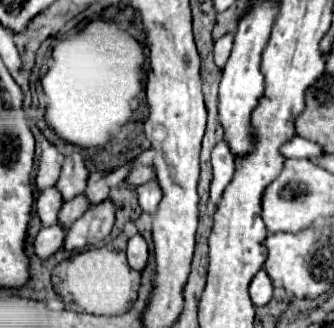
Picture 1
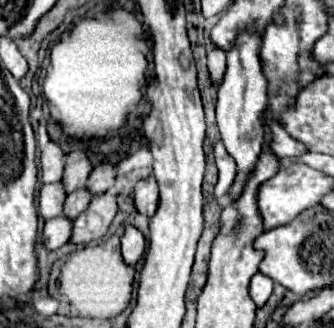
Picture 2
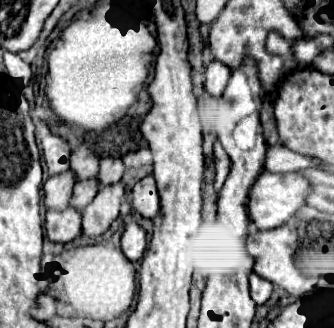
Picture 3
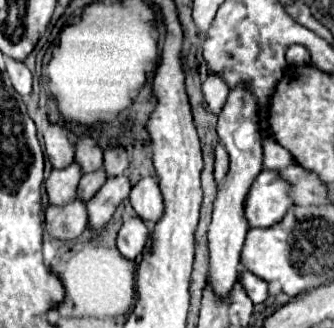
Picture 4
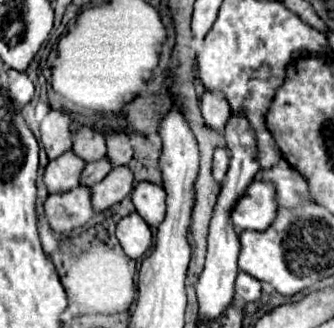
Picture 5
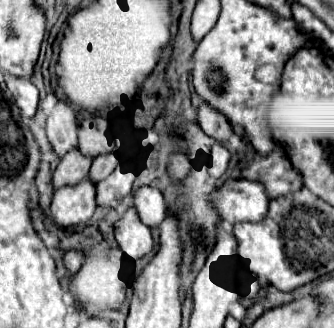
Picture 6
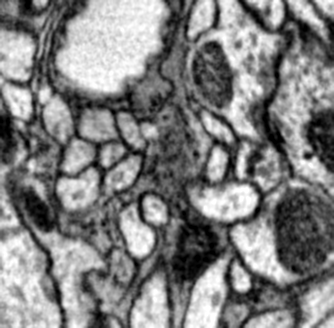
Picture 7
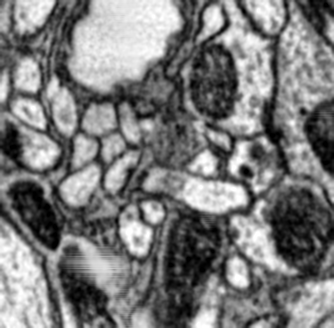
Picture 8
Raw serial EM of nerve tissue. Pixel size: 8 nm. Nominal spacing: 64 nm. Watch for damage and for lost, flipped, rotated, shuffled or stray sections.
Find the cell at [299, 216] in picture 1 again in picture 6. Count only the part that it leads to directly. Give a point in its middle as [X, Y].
[236, 201]

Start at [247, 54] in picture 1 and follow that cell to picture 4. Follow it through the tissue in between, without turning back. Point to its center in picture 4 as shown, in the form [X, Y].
[238, 128]

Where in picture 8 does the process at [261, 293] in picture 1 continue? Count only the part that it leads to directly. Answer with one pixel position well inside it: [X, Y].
[236, 269]

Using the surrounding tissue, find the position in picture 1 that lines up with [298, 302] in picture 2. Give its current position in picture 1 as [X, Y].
[298, 305]

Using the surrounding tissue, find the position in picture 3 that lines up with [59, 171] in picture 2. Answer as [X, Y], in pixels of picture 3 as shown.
[60, 170]

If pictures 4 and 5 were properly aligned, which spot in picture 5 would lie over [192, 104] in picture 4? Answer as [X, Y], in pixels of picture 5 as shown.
[193, 106]

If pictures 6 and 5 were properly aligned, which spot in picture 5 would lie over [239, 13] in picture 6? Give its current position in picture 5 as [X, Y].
[240, 14]

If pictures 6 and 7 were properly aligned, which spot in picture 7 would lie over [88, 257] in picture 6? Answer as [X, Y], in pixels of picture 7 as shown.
[90, 254]

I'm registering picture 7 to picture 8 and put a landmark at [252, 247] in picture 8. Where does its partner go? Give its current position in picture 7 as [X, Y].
[251, 247]

